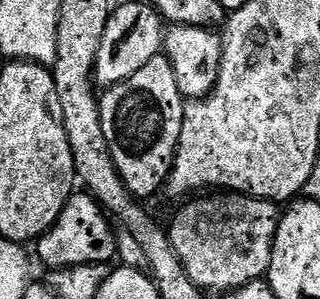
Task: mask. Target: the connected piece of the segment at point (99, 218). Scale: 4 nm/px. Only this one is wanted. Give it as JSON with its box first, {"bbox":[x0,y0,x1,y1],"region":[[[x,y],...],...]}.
{"bbox":[37,194,118,270],"region":[[[75,194],[64,210],[60,210],[60,218],[56,218],[53,226],[37,241],[38,256],[50,270],[85,264],[110,264],[115,259],[118,242],[115,229],[110,229],[109,223],[107,213],[93,196]]]}

